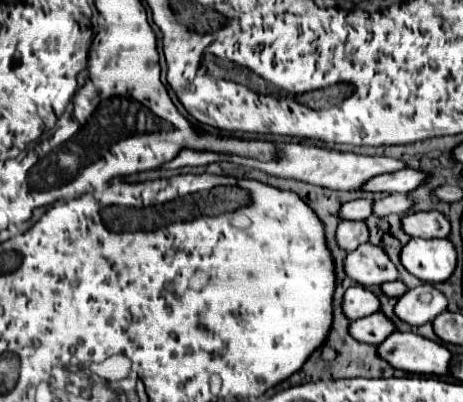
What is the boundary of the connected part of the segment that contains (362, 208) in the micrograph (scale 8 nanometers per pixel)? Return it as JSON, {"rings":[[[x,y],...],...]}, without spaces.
{"rings":[[[357,199],[357,201],[347,201],[339,209],[339,219],[343,221],[365,221],[371,215],[371,199]]]}

